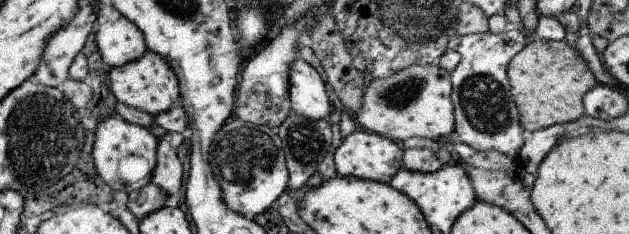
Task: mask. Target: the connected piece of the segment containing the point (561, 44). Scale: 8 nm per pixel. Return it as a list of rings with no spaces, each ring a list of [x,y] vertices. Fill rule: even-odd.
[[[534,40],[527,43],[525,48],[509,61],[508,79],[512,86],[512,97],[520,114],[522,127],[529,132],[546,129],[556,124],[570,123],[581,118],[584,115],[582,98],[597,84],[597,79],[586,61],[573,46],[567,43],[567,40]]]

